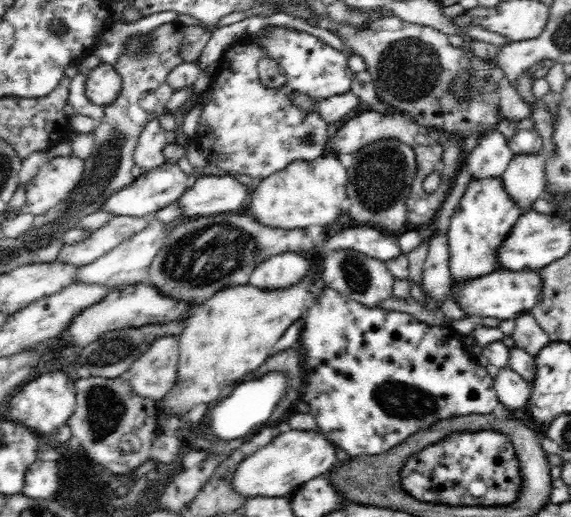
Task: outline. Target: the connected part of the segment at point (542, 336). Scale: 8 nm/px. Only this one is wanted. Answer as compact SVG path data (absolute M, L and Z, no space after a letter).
M532 311L526 312L514 320L515 327L511 335L514 345L524 349L528 354L537 355L550 342L550 338L537 323Z

